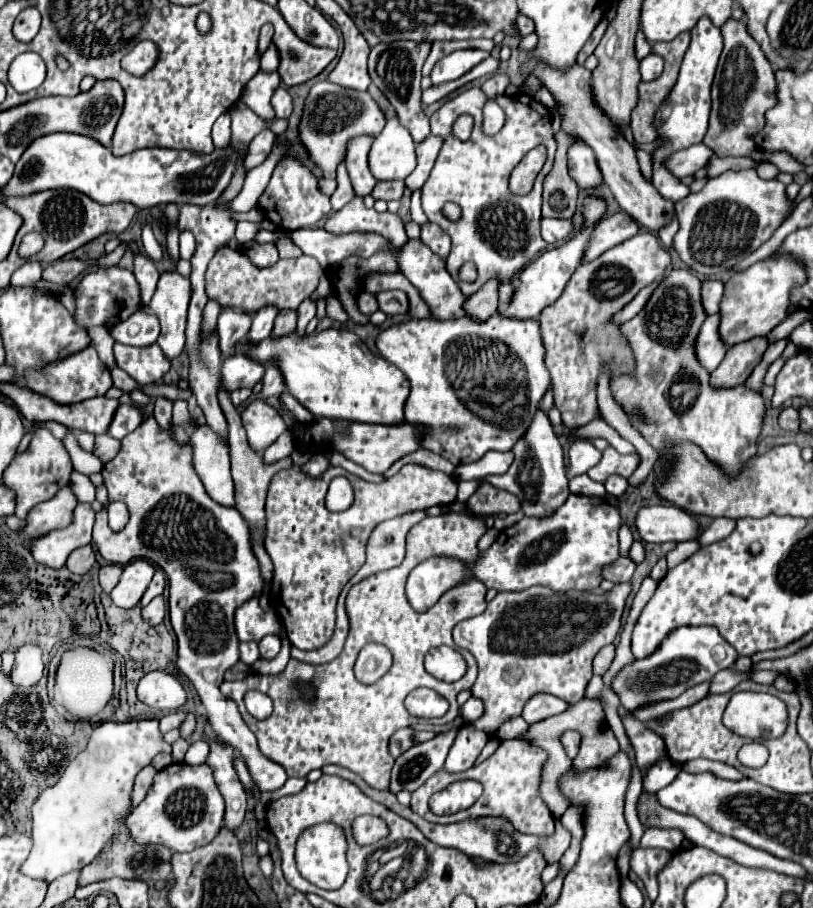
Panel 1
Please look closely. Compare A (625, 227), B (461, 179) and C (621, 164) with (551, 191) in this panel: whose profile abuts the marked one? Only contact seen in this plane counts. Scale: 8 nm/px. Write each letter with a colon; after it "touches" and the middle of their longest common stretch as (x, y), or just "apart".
A: apart
B: touches (547, 173)
C: touches (571, 133)

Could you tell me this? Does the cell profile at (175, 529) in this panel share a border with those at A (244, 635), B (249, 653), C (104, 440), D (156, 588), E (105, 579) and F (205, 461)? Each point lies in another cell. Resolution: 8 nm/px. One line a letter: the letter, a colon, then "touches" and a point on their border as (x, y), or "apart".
A: touches (234, 616)
B: touches (238, 650)
C: touches (116, 454)
D: touches (164, 573)
E: touches (115, 563)
F: touches (202, 482)

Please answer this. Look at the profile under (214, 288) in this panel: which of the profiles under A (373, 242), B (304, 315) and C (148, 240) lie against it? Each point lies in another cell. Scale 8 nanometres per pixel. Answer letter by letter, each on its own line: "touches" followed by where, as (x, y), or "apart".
A: touches (315, 260)
B: touches (301, 301)
C: apart

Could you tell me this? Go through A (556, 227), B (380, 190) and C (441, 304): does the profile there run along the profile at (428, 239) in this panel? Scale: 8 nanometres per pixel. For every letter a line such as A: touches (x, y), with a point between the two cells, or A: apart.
A: apart
B: apart
C: touches (431, 250)

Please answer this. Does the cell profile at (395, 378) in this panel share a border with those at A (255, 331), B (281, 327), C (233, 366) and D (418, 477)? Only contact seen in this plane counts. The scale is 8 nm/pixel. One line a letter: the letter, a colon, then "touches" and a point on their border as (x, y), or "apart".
A: touches (258, 342)
B: touches (281, 337)
C: touches (252, 357)
D: apart

